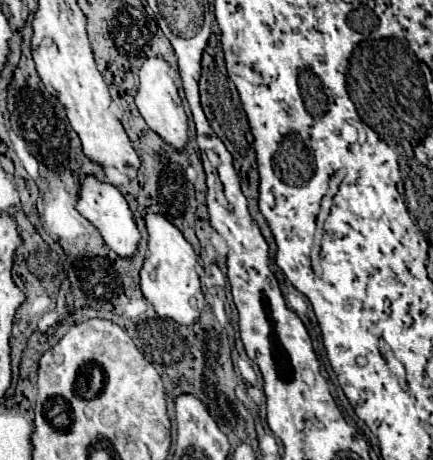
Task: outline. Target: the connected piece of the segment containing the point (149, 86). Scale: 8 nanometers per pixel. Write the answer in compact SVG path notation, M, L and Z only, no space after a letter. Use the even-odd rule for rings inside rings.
M150 56L146 58L146 62L140 68L140 86L138 86L138 94L136 94L136 106L138 112L142 114L142 118L146 120L146 124L158 132L158 136L162 136L162 140L166 140L170 146L182 150L188 142L188 118L182 106L182 100L178 96L178 86L170 76L170 64L164 58L156 58Z

